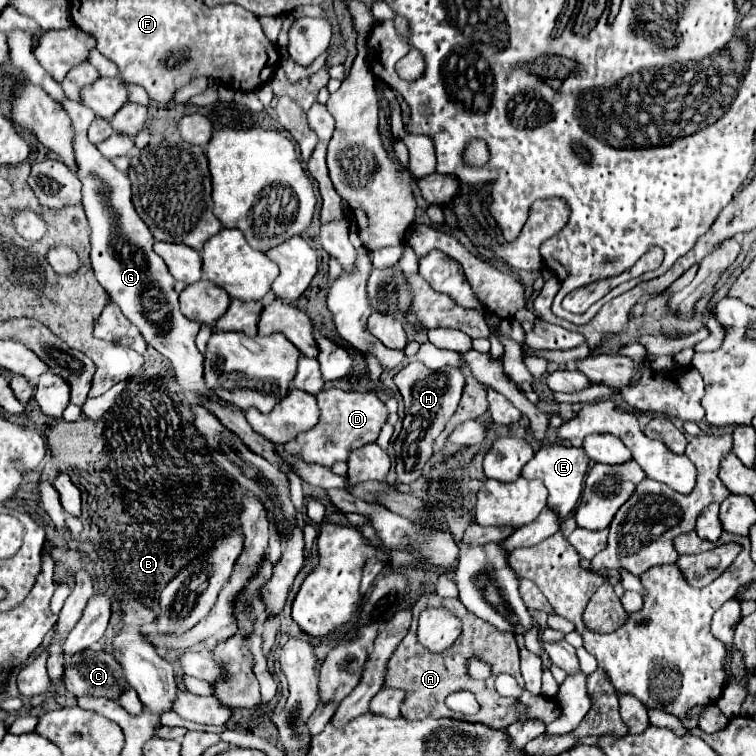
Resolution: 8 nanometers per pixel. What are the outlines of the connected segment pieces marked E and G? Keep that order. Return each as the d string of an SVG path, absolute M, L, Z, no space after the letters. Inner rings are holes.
M543 445L533 459L523 467L521 475L525 479L541 479L543 485L549 491L549 501L547 507L559 517L565 519L567 515L573 513L573 509L579 503L581 497L581 489L583 489L583 479L585 473L589 469L589 457L585 455L583 449L575 449L575 447L565 447L565 445Z
M67 99L63 103L65 111L69 113L69 117L73 119L73 129L75 129L75 155L77 155L77 165L79 165L79 171L77 171L77 177L79 181L83 183L83 207L85 207L85 213L87 213L87 219L89 219L89 225L91 225L91 265L93 265L93 271L95 271L95 277L97 281L101 283L101 287L109 293L111 301L119 305L119 309L123 311L123 315L139 329L139 333L143 335L143 339L153 347L157 349L161 355L165 355L173 369L175 369L175 377L183 389L185 395L189 395L189 391L205 391L205 395L213 395L203 383L203 355L197 351L195 347L195 337L199 333L199 327L197 323L185 319L179 311L179 301L177 301L177 293L175 293L175 279L169 275L169 269L165 267L165 261L153 251L153 235L149 231L149 227L141 221L141 217L137 215L133 203L131 203L131 183L129 183L129 177L121 171L115 169L115 165L103 157L97 147L93 143L89 143L87 139L87 127L91 125L91 121L95 119L95 113L85 107L83 103L75 103L71 99ZM113 235L119 235L127 245L131 245L133 249L129 249L127 255L119 253L119 249L115 249L115 241L113 241Z

